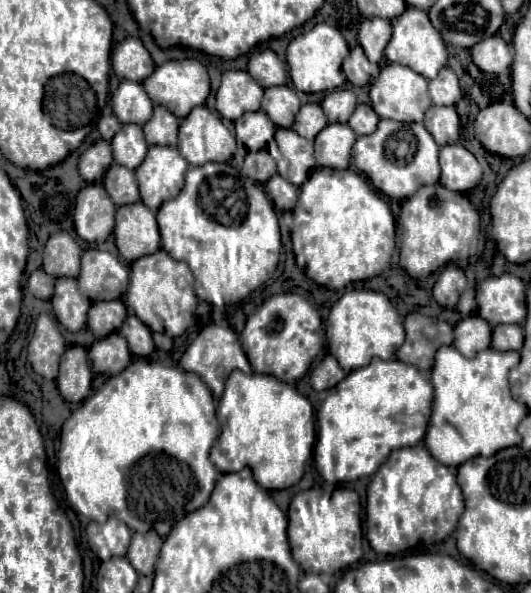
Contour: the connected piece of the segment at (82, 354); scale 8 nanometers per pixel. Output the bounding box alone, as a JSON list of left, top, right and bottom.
[58,346,92,402]

